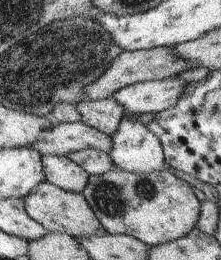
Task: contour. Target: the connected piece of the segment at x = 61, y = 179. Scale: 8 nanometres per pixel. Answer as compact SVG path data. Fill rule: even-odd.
M42 155L45 180L65 191L82 193L89 181L89 174L68 157Z

